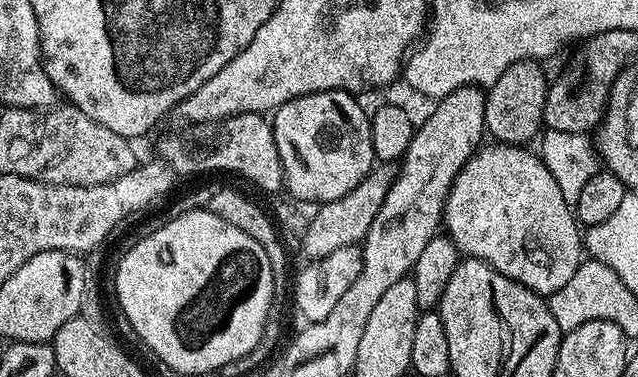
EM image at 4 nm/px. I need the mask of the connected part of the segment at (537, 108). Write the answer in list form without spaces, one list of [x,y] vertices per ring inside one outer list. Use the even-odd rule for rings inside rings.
[[[526,58],[517,64],[509,64],[501,76],[486,91],[485,124],[486,133],[491,134],[496,143],[508,146],[523,146],[530,138],[538,139],[544,129],[543,113],[549,78],[543,75],[538,61]]]

